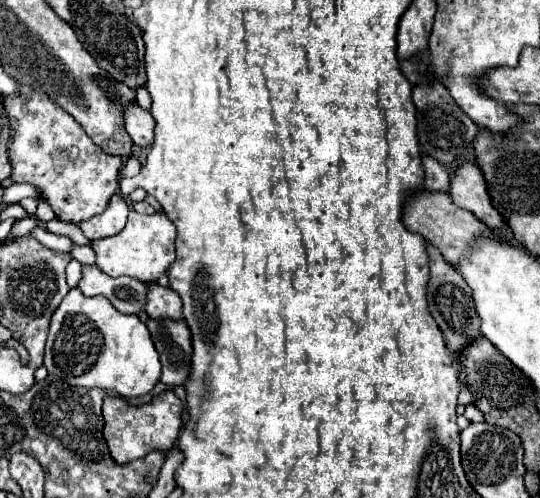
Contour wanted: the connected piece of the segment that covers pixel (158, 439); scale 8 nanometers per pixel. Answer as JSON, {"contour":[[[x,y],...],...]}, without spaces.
{"contour":[[[170,390],[152,396],[152,400],[142,406],[128,404],[120,396],[106,396],[102,416],[104,416],[104,440],[110,448],[110,456],[118,464],[126,464],[130,460],[146,456],[152,450],[166,452],[176,444],[182,426],[182,400]]]}

